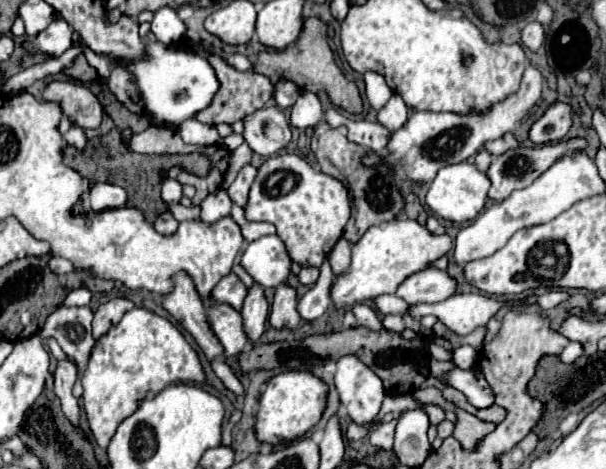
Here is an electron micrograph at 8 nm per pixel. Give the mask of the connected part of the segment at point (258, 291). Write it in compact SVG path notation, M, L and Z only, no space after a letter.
M253 283L247 291L247 299L243 301L241 307L241 315L245 319L245 331L249 335L251 343L257 343L261 333L267 327L267 317L269 317L269 301L265 297L263 287L259 287L257 283Z

